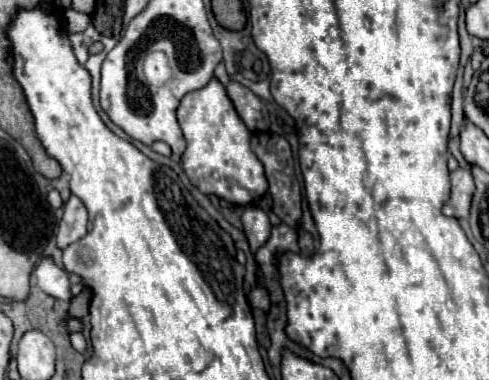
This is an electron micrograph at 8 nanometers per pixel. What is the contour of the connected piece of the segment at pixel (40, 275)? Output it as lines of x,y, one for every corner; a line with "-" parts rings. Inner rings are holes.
44,258
34,268
36,284
56,300
72,300
68,272
60,268
52,258

